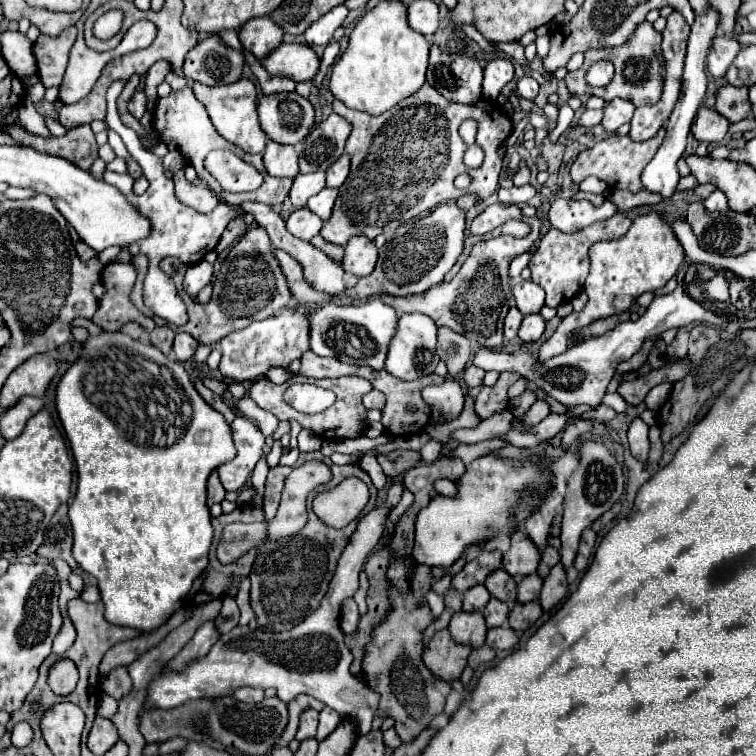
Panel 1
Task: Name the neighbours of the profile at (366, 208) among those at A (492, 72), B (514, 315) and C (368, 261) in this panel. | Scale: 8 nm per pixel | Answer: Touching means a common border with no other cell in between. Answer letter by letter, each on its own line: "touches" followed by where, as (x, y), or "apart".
A: touches (489, 99)
B: apart
C: touches (359, 235)

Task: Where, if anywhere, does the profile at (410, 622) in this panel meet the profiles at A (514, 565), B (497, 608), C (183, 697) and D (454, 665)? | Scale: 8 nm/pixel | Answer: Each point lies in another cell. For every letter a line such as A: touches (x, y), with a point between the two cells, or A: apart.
A: apart
B: apart
C: touches (374, 690)
D: touches (430, 670)

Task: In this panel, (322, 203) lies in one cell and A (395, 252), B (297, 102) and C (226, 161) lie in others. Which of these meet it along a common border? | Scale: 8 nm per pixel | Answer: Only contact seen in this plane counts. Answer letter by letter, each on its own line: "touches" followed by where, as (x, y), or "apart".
A: apart
B: apart
C: apart

